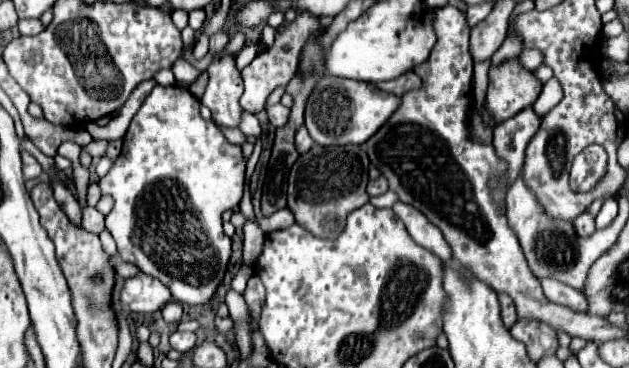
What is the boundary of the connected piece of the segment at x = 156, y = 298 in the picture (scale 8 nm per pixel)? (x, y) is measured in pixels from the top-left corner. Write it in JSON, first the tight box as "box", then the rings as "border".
{"box":[120,273,172,313],"border":[[[138,273],[136,277],[126,279],[122,287],[122,295],[120,295],[122,305],[134,313],[160,311],[170,299],[172,299],[170,289],[166,289],[162,281],[146,273]]]}

